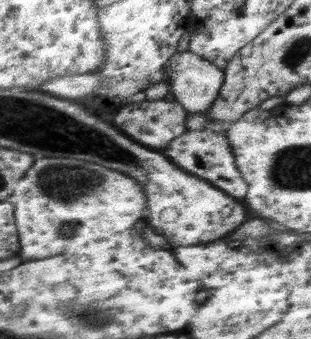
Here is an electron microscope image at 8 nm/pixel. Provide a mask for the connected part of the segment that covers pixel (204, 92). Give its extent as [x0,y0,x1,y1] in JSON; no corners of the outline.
[163,48,223,114]

